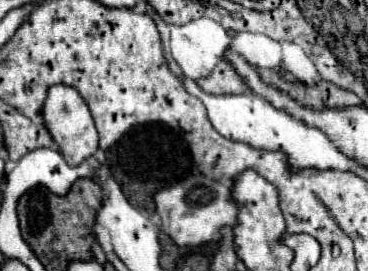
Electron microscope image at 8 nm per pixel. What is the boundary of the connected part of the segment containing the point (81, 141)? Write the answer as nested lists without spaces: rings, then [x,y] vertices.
[[[65,84],[51,86],[43,104],[43,120],[45,120],[45,128],[53,136],[67,164],[77,166],[99,148],[99,136],[97,136],[91,112],[75,88],[65,86]]]

